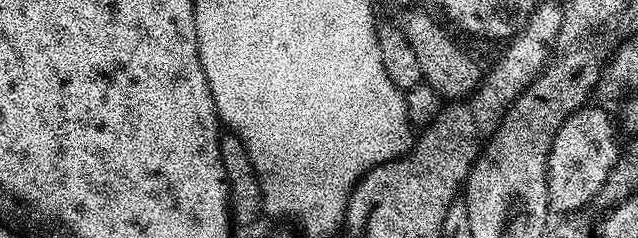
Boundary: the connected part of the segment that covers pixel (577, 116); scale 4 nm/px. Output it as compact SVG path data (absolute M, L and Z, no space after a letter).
M585 104L558 128L548 156L548 192L551 209L572 212L586 205L599 195L606 178L622 153L622 142L616 139L618 126L612 123L607 109L596 104Z

